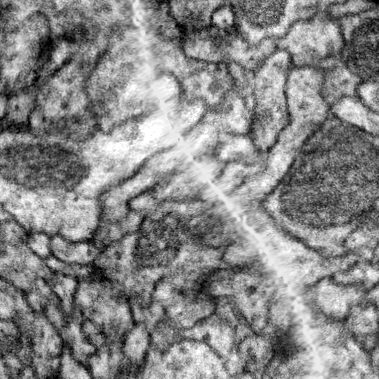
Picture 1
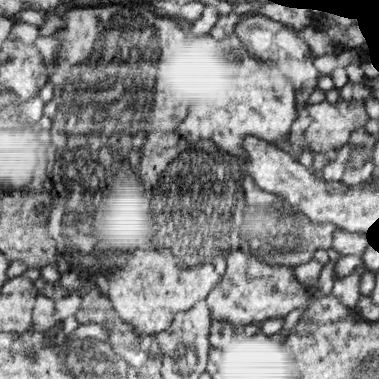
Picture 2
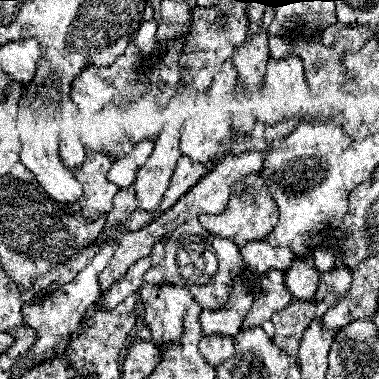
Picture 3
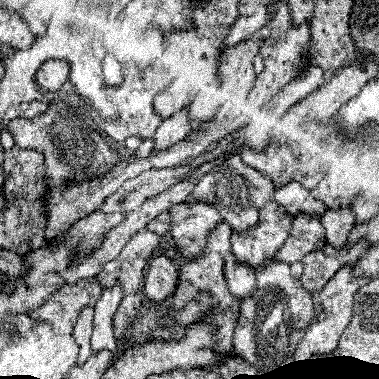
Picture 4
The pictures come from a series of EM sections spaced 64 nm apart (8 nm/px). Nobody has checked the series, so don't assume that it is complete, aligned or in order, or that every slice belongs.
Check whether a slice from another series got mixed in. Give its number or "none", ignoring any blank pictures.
2

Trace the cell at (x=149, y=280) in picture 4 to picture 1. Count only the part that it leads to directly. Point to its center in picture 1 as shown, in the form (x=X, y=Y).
(x=219, y=337)

